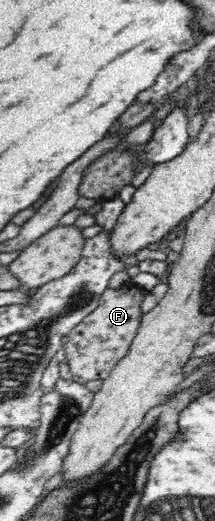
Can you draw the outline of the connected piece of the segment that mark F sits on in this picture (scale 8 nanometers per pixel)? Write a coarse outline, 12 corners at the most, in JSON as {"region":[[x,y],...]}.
{"region":[[108,288],[68,333],[72,380],[106,379],[131,348],[146,292]]}

